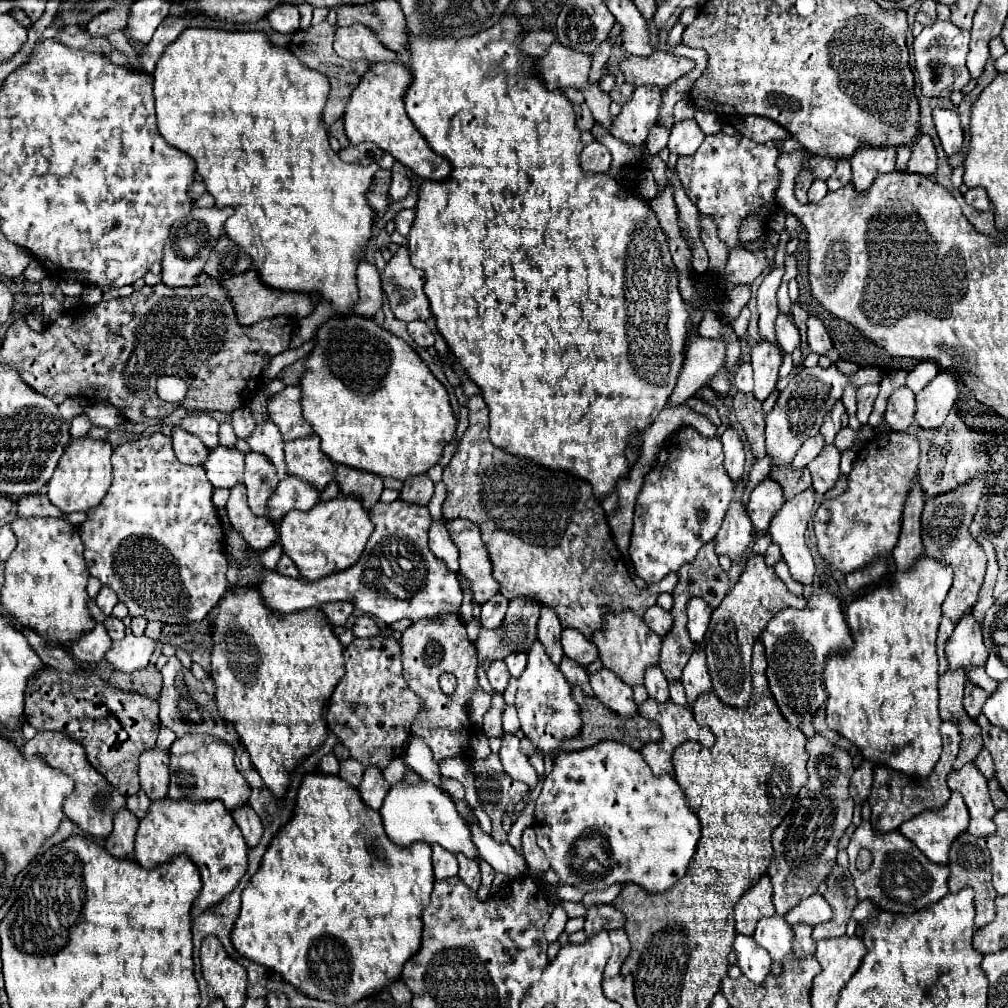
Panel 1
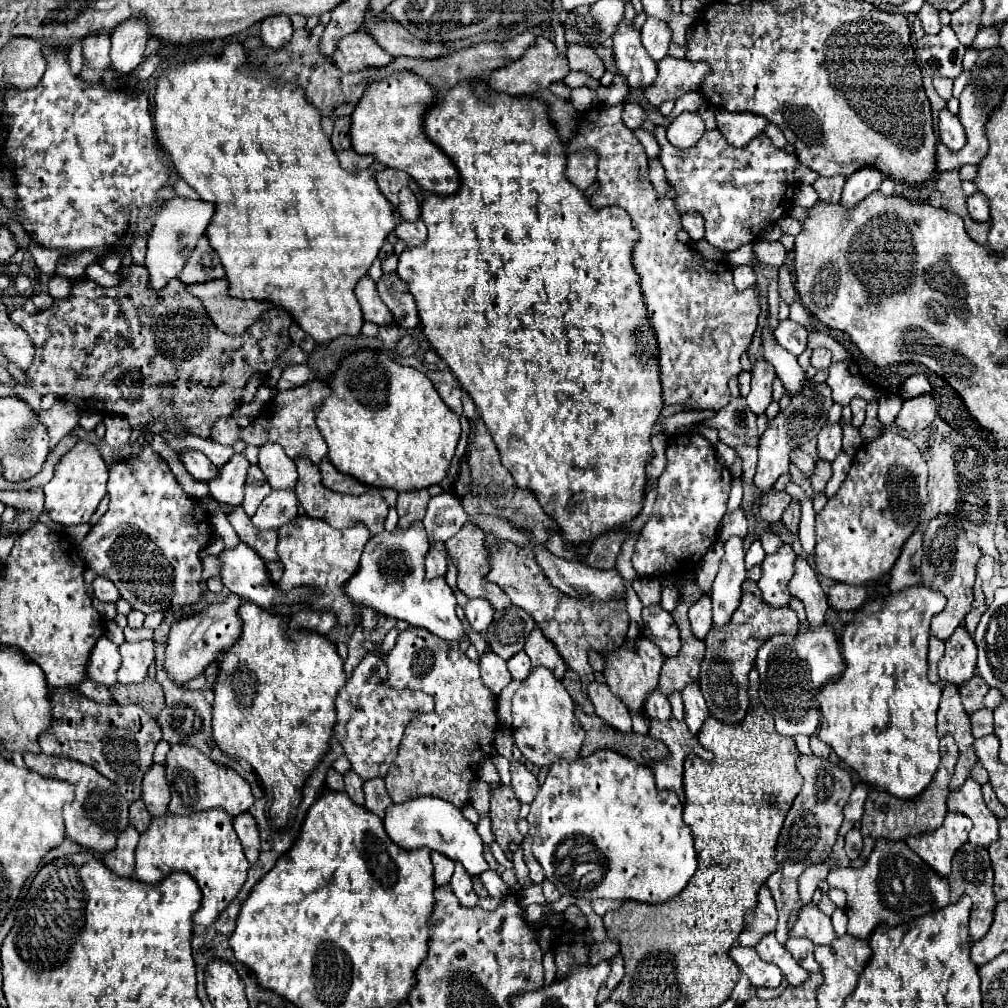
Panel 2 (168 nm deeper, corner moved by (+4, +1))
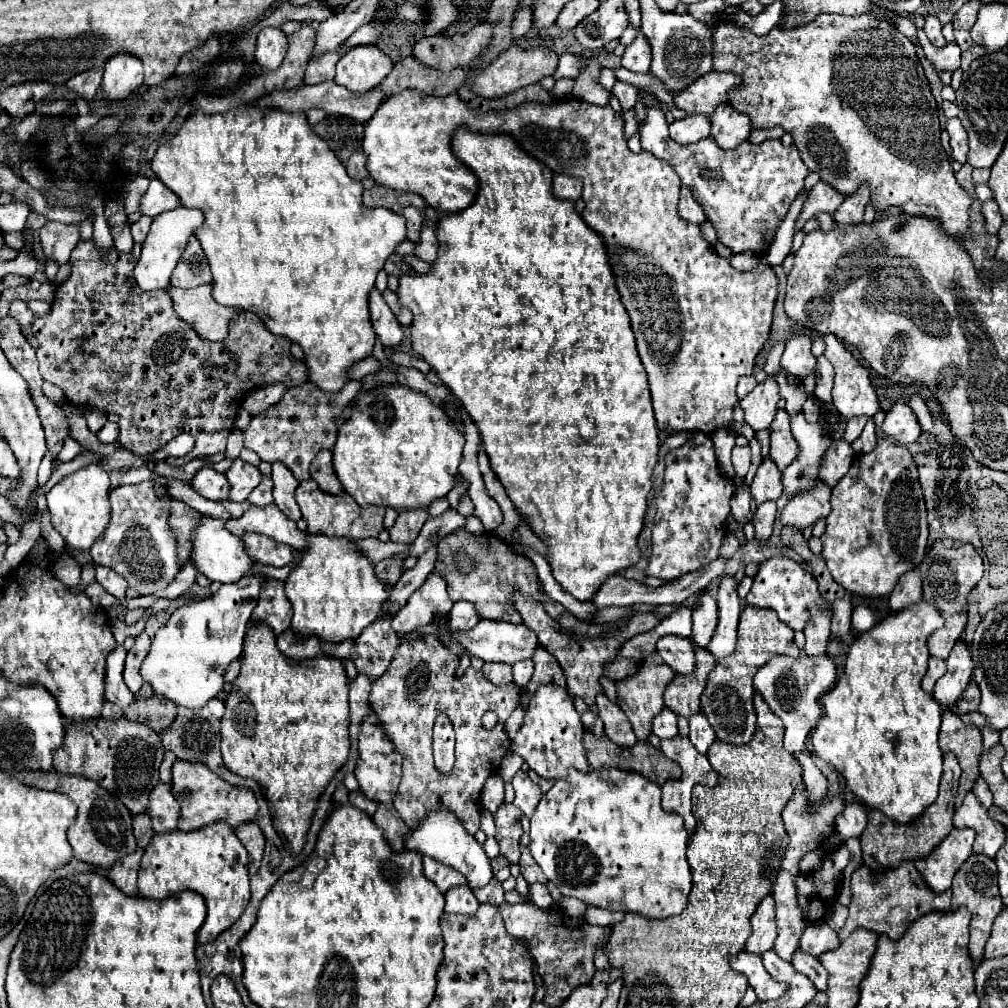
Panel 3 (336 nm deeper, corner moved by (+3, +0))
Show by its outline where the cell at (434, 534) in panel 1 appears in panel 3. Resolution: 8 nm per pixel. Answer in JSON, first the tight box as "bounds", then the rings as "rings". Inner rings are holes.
{"bounds":[392,573,454,633],"rings":[[[430,573],[420,589],[416,589],[408,603],[392,617],[396,633],[410,633],[420,625],[428,625],[436,615],[448,613],[454,601],[448,595],[446,581],[440,573]]]}

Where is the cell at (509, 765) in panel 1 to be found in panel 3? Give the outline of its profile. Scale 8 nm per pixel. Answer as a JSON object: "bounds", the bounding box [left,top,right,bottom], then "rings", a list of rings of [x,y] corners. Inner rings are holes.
{"bounds":[512,771,542,817],"rings":[[[518,771],[512,779],[512,785],[516,789],[516,799],[514,799],[514,805],[518,809],[522,809],[522,813],[526,817],[532,817],[534,809],[536,809],[536,803],[540,801],[542,797],[542,791],[540,787],[524,773],[524,771]]]}

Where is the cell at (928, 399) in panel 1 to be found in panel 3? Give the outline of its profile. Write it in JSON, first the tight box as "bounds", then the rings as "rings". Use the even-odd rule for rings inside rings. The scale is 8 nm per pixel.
{"bounds":[880,401,922,445],"rings":[[[900,401],[894,403],[892,409],[886,413],[886,419],[880,429],[882,429],[882,433],[886,433],[888,437],[896,439],[902,445],[916,441],[922,433],[920,421],[914,415],[914,411],[906,403],[900,403]]]}

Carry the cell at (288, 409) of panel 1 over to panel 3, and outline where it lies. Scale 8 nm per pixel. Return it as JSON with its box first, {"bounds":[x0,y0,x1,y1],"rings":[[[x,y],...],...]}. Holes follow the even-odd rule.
{"bounds":[242,381,362,481],"rings":[[[304,381],[298,387],[290,387],[286,395],[266,413],[252,417],[248,429],[242,431],[244,447],[252,449],[262,461],[282,461],[298,481],[310,477],[310,463],[322,449],[332,449],[338,435],[338,417],[344,407],[358,395],[362,383],[348,381],[340,391],[326,393],[312,381]]]}

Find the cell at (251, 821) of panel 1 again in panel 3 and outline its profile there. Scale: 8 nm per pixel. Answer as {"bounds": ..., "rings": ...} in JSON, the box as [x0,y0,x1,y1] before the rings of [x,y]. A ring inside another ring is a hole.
{"bounds":[236,821,264,875],"rings":[[[248,821],[236,827],[236,835],[240,839],[240,843],[248,849],[250,855],[250,875],[254,875],[260,867],[262,861],[262,853],[264,853],[264,835],[260,831],[260,827],[256,825],[256,821]]]}

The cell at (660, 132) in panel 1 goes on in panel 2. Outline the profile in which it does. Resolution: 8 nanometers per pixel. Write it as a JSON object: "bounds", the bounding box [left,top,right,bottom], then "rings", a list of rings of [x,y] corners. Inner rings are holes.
{"bounds":[623,102,643,130],"rings":[[[625,102],[623,104],[623,122],[631,130],[641,128],[641,122],[643,122],[643,110],[641,110],[641,106],[635,104],[635,102]]]}

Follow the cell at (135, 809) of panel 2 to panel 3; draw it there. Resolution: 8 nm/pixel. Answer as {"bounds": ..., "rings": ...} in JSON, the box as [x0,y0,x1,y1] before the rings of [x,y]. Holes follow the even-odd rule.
{"bounds":[132,813,154,847],"rings":[[[140,813],[140,815],[134,815],[132,817],[132,827],[134,827],[134,837],[136,837],[136,843],[138,847],[146,847],[154,835],[154,829],[152,829],[152,821],[150,821],[150,815],[148,813]]]}

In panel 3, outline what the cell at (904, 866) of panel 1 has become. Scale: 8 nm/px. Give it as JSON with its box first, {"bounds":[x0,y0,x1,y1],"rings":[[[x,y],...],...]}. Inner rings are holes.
{"bounds":[838,859,950,941],"rings":[[[912,859],[902,861],[894,869],[886,869],[886,871],[878,871],[878,873],[870,873],[870,869],[866,865],[862,865],[860,869],[856,869],[852,873],[850,889],[852,889],[850,915],[848,915],[846,925],[838,931],[840,941],[844,941],[854,929],[860,929],[860,927],[874,931],[874,933],[886,933],[894,941],[900,939],[904,935],[904,931],[908,929],[908,925],[890,925],[888,923],[888,915],[894,907],[900,907],[908,913],[908,923],[930,911],[950,911],[950,891],[934,893],[922,879],[922,875],[916,869]]]}

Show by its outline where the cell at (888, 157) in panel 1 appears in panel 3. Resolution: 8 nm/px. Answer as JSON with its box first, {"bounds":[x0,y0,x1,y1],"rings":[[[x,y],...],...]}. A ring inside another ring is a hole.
{"bounds":[832,183,870,225],"rings":[[[864,183],[864,185],[858,187],[856,193],[848,195],[848,197],[844,199],[844,203],[836,209],[836,213],[832,215],[834,221],[836,221],[836,223],[842,223],[842,225],[860,223],[868,201],[870,201],[870,189],[868,189],[868,183]]]}

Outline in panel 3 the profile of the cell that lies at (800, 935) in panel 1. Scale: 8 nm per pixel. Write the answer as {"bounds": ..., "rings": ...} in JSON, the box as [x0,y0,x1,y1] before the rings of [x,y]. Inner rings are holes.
{"bounds":[792,949,828,991],"rings":[[[798,949],[798,951],[792,955],[792,965],[794,965],[796,971],[804,973],[804,975],[816,985],[816,989],[820,989],[820,991],[826,989],[828,973],[826,973],[826,969],[820,965],[820,961],[818,961],[814,955],[804,953],[802,949]]]}

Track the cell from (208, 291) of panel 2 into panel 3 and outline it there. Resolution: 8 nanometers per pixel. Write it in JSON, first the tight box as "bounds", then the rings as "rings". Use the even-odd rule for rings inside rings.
{"bounds":[168,283,240,341],"rings":[[[212,283],[194,289],[168,289],[176,313],[180,319],[192,323],[198,335],[208,341],[220,341],[228,335],[234,315],[240,313],[236,307],[224,307],[212,299]]]}

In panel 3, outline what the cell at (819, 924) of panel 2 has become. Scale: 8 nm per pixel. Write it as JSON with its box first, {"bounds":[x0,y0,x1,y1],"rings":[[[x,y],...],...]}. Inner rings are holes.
{"bounds":[800,921,840,955],"rings":[[[824,921],[808,925],[804,935],[800,937],[800,947],[812,955],[820,955],[824,951],[836,949],[838,945],[840,945],[840,941],[838,941],[836,931],[830,929],[830,925]]]}

